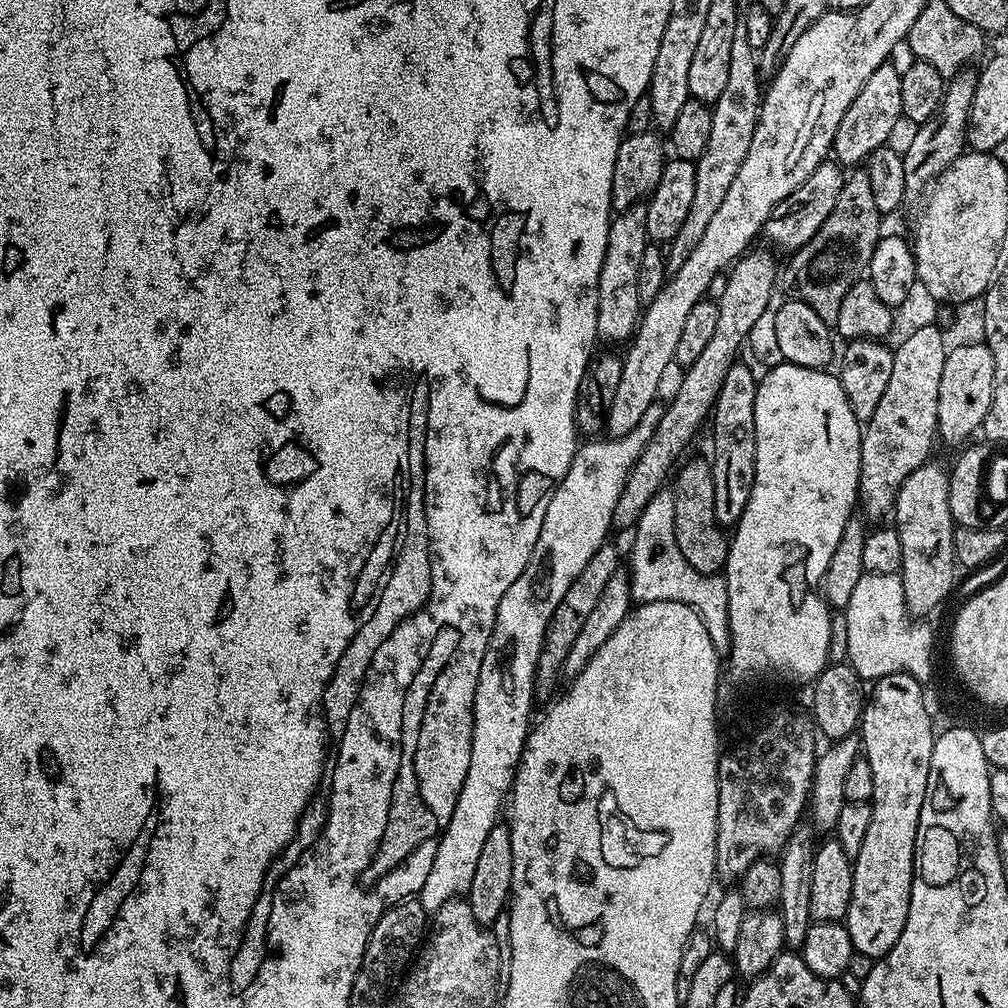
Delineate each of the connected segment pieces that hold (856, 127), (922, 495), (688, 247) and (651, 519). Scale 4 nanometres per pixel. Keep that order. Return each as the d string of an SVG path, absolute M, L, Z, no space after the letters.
M885 62L882 66L878 66L878 70L874 70L874 74L866 78L862 90L858 90L858 98L854 98L846 114L842 114L842 122L838 122L838 130L831 147L835 159L841 165L863 165L872 151L887 145L890 130L903 117L900 75L901 69L895 68L892 62Z
M929 462L918 466L902 482L896 495L894 527L902 538L904 566L898 575L905 590L907 611L932 612L952 592L958 565L954 550L954 525L948 501L948 472L940 464Z
M743 22L734 26L734 42L730 46L730 71L726 77L726 86L722 95L711 105L712 117L710 118L710 142L706 142L706 150L694 162L694 199L686 219L678 234L667 245L664 271L669 277L682 270L682 262L690 258L694 246L698 246L702 234L706 234L708 223L714 214L722 207L726 193L734 178L738 178L738 170L742 170L742 162L746 162L746 154L750 154L750 142L754 142L754 130L758 126L760 117L760 101L762 99L762 77L758 63L758 52L746 42L746 26Z
M661 490L650 498L650 502L638 518L632 536L632 568L628 572L628 581L632 591L632 599L636 604L650 602L682 602L690 606L706 626L706 634L710 634L710 642L714 642L717 653L724 654L732 647L730 634L730 618L728 617L728 595L723 575L704 576L686 558L682 558L682 550L678 550L678 542L674 538L672 511L674 498L672 492Z

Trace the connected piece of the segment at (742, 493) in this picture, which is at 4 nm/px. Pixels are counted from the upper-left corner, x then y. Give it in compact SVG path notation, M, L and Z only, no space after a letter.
M737 362L726 370L726 379L722 382L722 390L718 390L716 405L712 408L710 428L712 424L712 456L710 463L714 474L714 516L720 527L725 530L735 529L736 523L746 510L746 502L750 502L750 490L756 481L756 431L754 430L754 398L758 383L757 373L752 373L751 363Z

